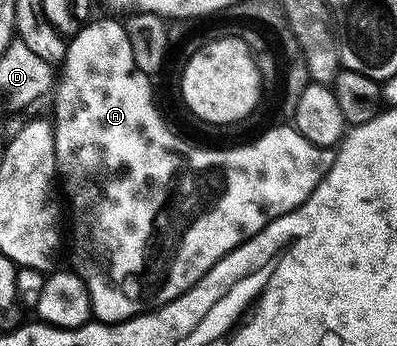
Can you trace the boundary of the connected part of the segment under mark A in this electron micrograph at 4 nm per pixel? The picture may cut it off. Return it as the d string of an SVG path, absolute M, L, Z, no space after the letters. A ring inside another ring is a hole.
M96 17L94 20L88 21L86 26L77 31L76 34L70 35L69 41L67 43L67 51L65 52L65 56L63 57L61 63L61 69L57 74L57 81L53 87L53 99L55 98L55 118L53 117L53 125L55 127L55 154L56 154L56 171L58 181L61 183L63 181L63 188L61 184L61 190L65 196L65 202L68 207L72 206L74 202L77 202L77 208L79 208L79 212L83 214L83 220L85 220L85 212L95 212L95 214L99 214L99 216L95 216L93 220L89 220L91 224L89 226L95 226L97 224L97 228L91 228L91 232L89 232L89 238L95 238L93 240L93 244L89 244L89 248L85 248L85 244L77 250L77 261L73 263L73 269L76 274L80 274L83 278L83 282L87 285L87 291L89 292L89 300L91 301L91 313L94 315L96 319L100 322L123 322L127 318L136 318L139 314L145 314L148 310L158 310L160 306L164 306L165 304L169 304L173 300L177 300L180 298L183 293L186 292L189 288L193 288L193 284L197 284L211 269L213 268L213 264L217 264L226 254L229 252L233 252L233 248L237 248L243 242L247 242L253 236L257 236L257 232L261 232L261 228L265 228L268 222L271 219L276 218L277 216L281 216L285 212L289 212L293 208L297 208L308 196L314 192L317 188L317 184L321 184L323 182L323 178L329 172L329 168L333 164L333 160L335 159L335 150L325 147L318 146L317 144L313 144L309 140L305 140L305 136L301 136L299 131L295 129L294 125L287 124L287 126L275 126L272 130L267 130L263 135L260 136L256 142L251 142L248 146L235 146L232 150L206 150L203 146L194 146L191 142L186 142L183 138L178 138L177 135L174 134L173 131L167 127L167 122L165 119L159 115L159 110L155 107L155 94L151 91L151 82L152 79L145 72L141 72L137 68L137 64L133 64L133 48L129 48L129 36L125 32L125 28L123 27L123 22L117 20L114 22L111 18L99 18ZM101 204L107 204L107 214L105 214L105 218L103 218L103 212L99 210L99 206Z

